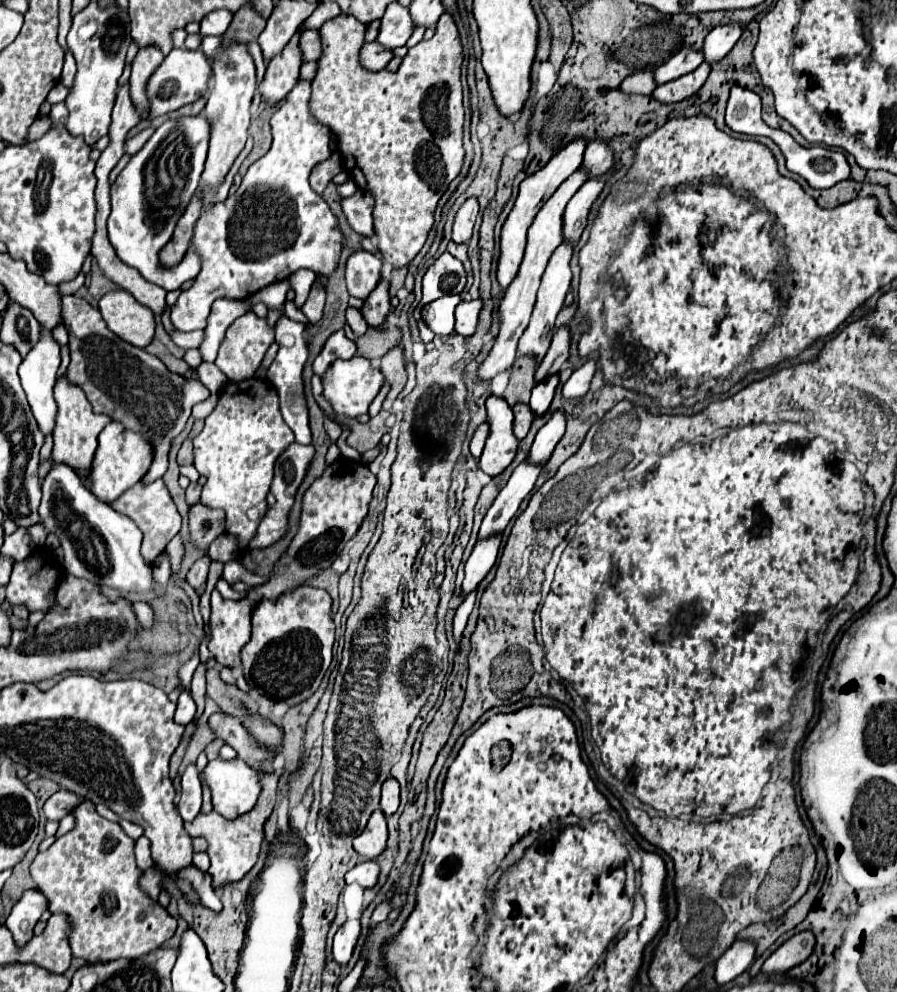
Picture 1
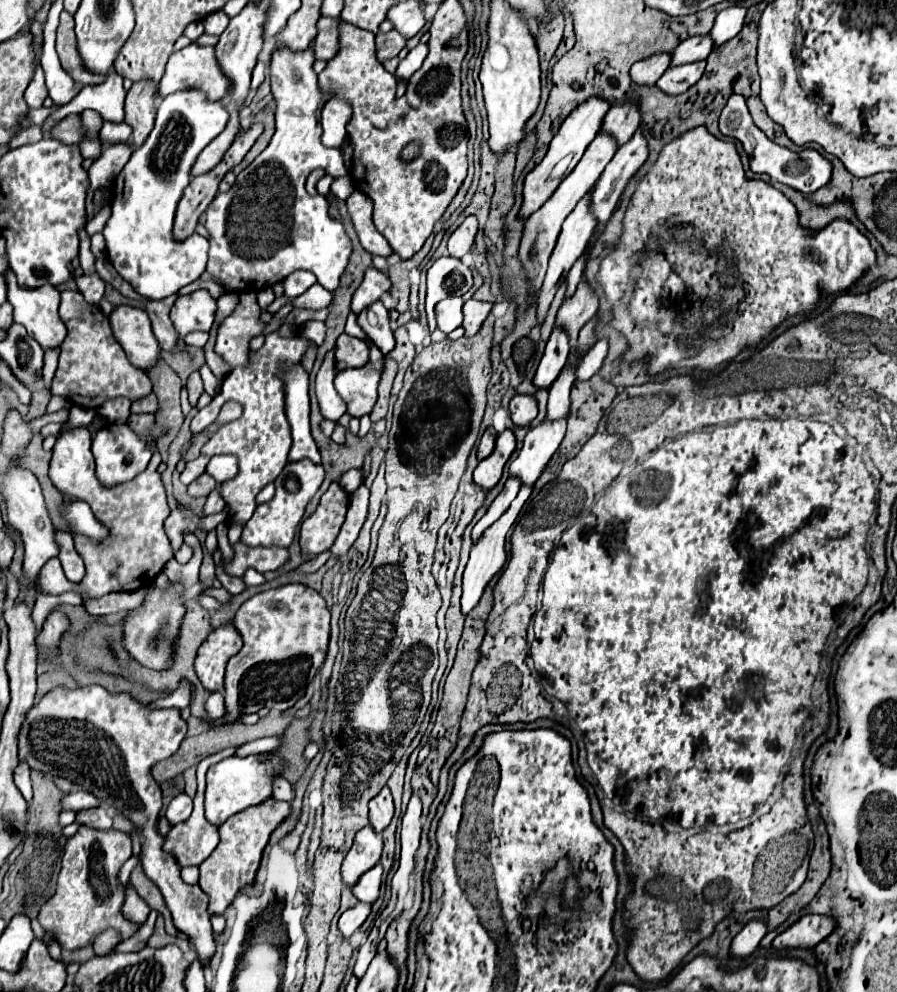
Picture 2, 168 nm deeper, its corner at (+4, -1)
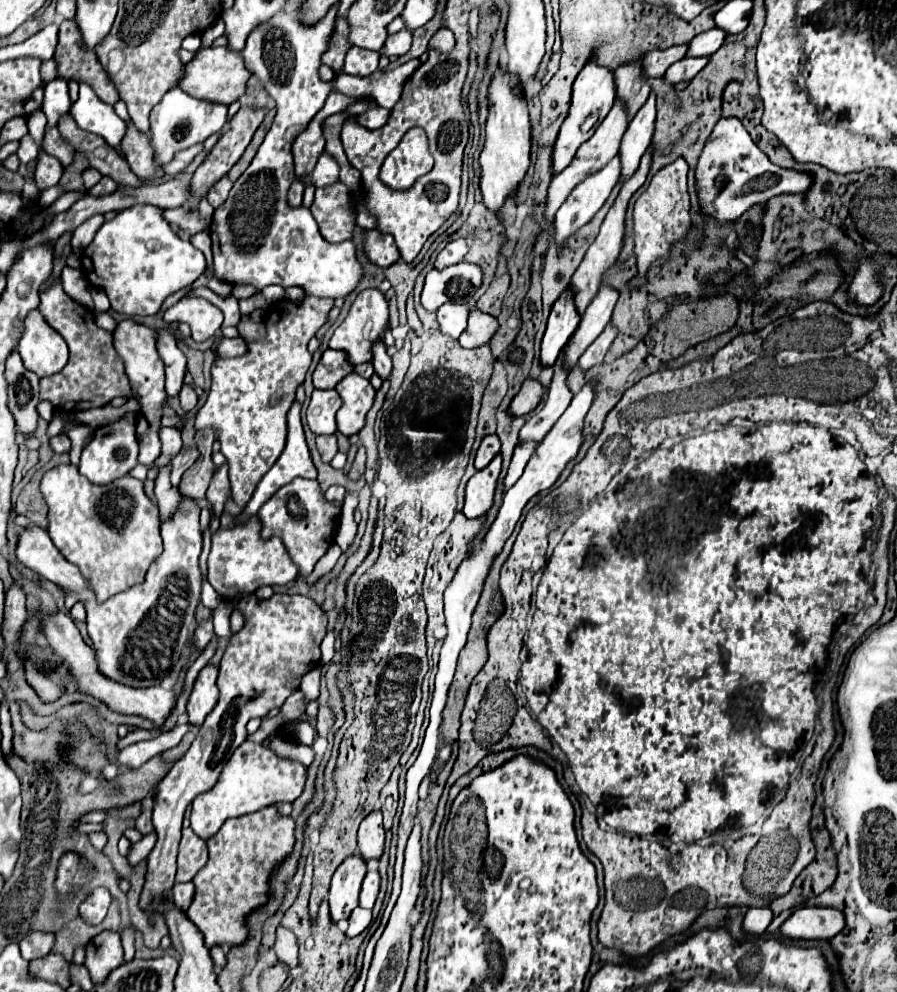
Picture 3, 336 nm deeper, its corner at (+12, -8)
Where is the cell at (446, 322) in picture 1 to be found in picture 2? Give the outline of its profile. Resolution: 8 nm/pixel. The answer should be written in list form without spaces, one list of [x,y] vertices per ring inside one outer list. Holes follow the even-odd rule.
[[[448,297],[436,305],[436,319],[438,319],[438,329],[444,333],[452,333],[462,325],[462,297]]]

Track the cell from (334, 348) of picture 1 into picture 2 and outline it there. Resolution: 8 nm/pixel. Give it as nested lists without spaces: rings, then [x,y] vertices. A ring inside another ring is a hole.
[[[330,351],[316,375],[316,397],[320,403],[320,413],[328,421],[338,421],[346,413],[346,403],[334,389],[334,351]]]

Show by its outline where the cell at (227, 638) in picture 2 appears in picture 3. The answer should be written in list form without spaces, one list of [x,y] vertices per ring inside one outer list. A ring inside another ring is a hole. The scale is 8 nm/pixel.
[[[206,664],[194,682],[192,694],[188,698],[188,716],[190,716],[190,722],[196,726],[204,722],[204,718],[212,712],[212,708],[218,702],[216,678],[218,678],[218,666]]]

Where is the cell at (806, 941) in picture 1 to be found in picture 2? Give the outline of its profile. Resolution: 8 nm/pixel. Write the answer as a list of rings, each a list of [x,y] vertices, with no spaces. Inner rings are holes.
[[[802,915],[786,931],[782,931],[772,947],[774,949],[792,949],[792,947],[814,947],[826,939],[836,927],[836,921],[826,915]]]

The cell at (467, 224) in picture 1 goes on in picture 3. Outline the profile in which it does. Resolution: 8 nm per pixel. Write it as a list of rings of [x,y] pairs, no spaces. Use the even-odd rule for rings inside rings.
[[[458,238],[458,240],[452,240],[444,246],[444,250],[436,256],[436,262],[434,266],[438,270],[446,268],[446,266],[452,266],[452,264],[458,264],[460,260],[464,260],[464,256],[468,254],[468,244],[464,238]]]

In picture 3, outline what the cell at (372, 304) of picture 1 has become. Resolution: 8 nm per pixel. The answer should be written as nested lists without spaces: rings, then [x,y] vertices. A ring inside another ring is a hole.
[[[382,340],[372,346],[372,356],[374,356],[374,358],[372,358],[374,372],[376,372],[382,380],[386,380],[386,378],[390,376],[390,372],[392,372],[392,362],[390,362],[390,356],[388,356],[386,346],[384,346]]]

